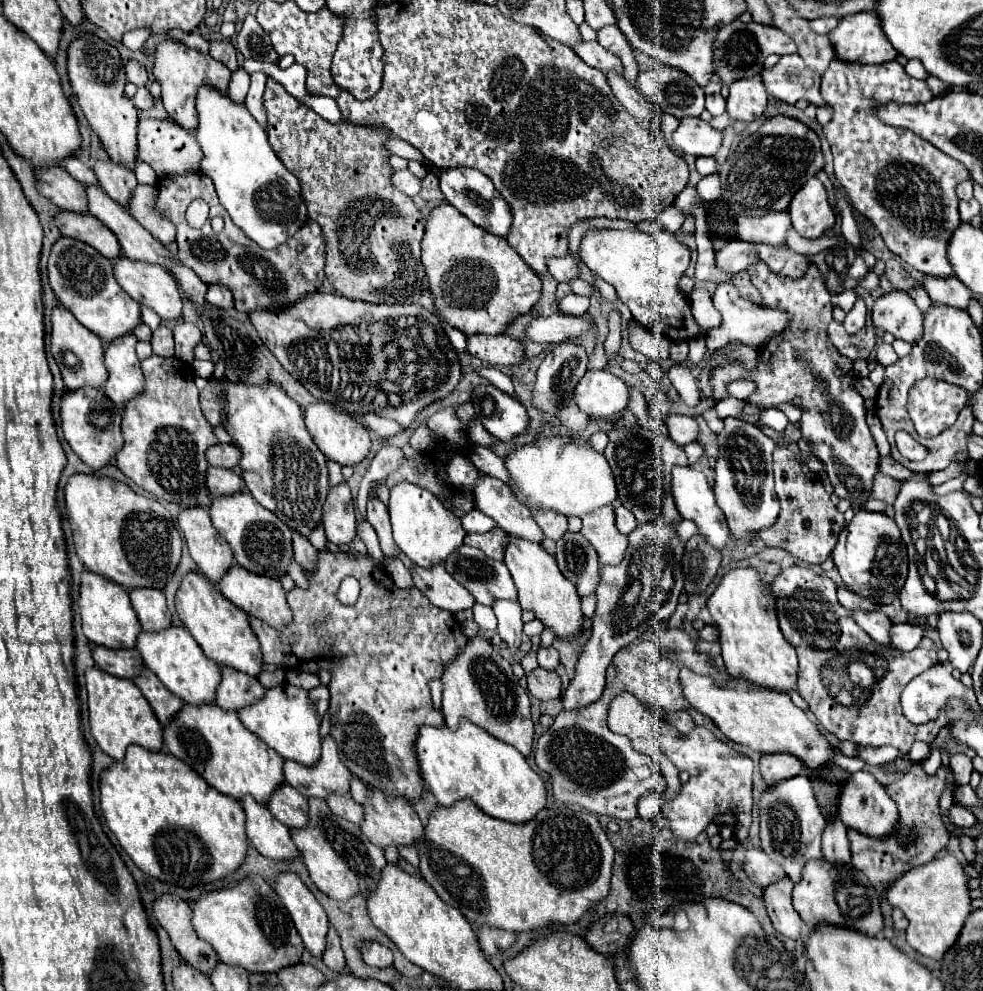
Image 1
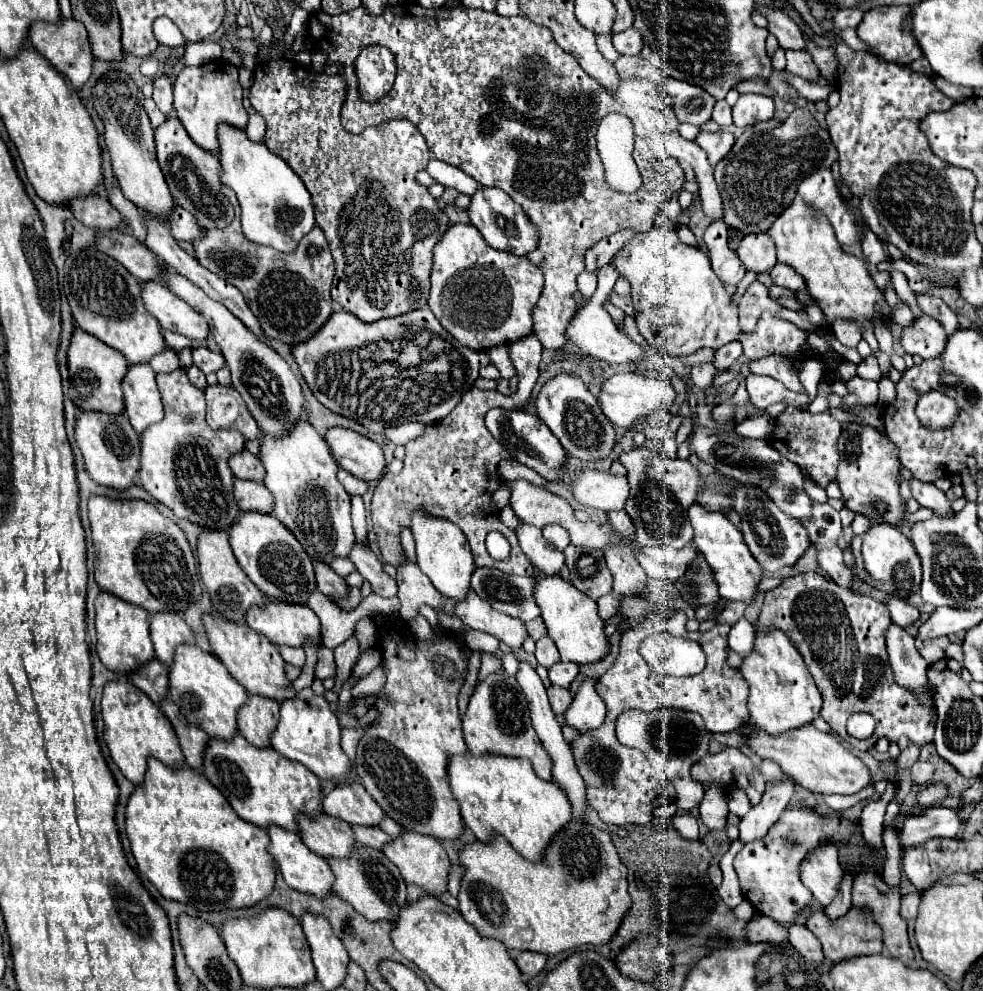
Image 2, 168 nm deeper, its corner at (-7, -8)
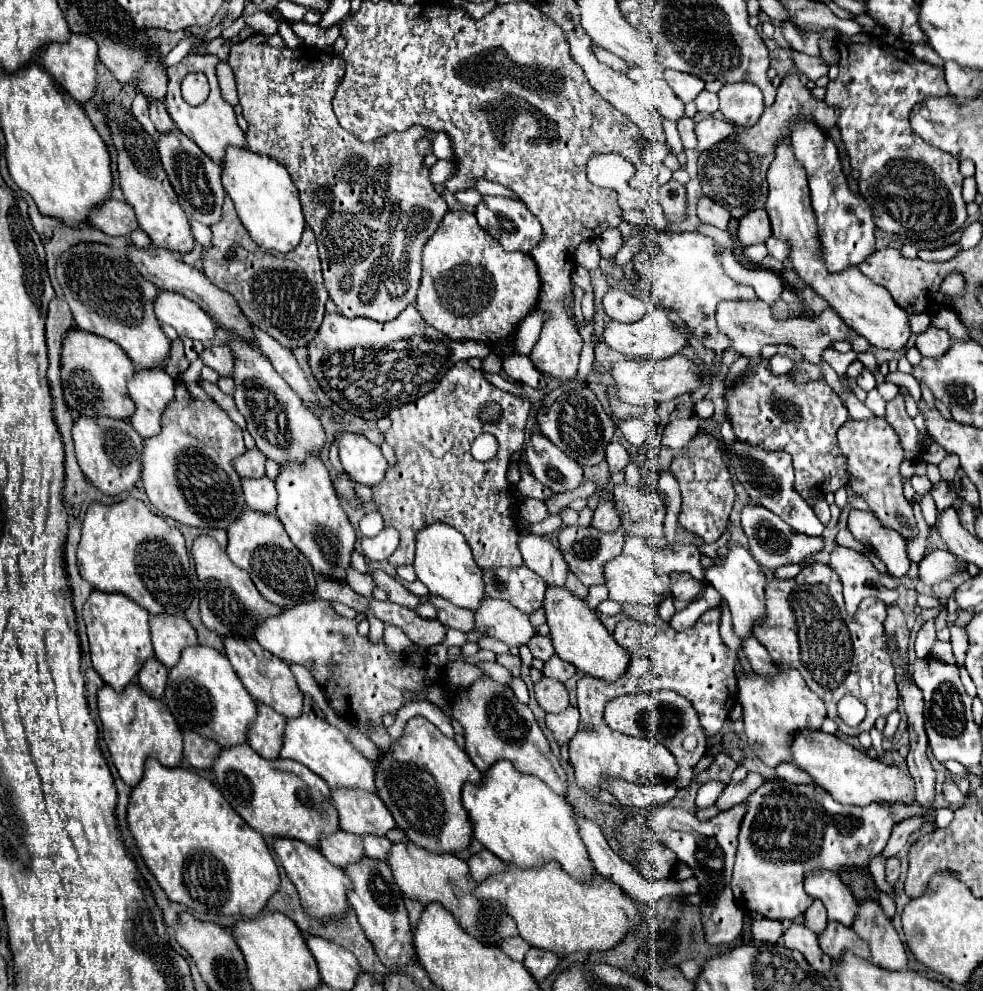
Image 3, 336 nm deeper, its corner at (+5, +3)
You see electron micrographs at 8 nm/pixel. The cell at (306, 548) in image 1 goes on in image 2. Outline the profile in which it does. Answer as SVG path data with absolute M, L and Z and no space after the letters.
M316 561L314 565L316 565L314 569L316 569L318 589L320 589L326 597L332 597L332 599L336 599L336 601L346 599L346 597L348 597L348 585L346 585L346 581L344 581L340 575L336 575L330 565L324 565L324 563L320 563L320 561Z

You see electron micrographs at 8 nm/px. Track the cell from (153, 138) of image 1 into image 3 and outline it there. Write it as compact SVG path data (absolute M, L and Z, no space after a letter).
M172 128L170 132L158 132L156 134L156 146L158 146L162 166L168 174L172 188L176 190L176 196L178 196L182 210L190 218L196 218L198 222L202 222L206 226L216 224L216 220L220 220L222 202L224 202L224 188L222 188L222 182L220 182L222 166L218 162L214 162L210 156L206 156L178 128Z

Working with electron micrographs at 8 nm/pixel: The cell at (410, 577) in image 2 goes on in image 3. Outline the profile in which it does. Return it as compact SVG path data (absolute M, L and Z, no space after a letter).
M428 594L426 598L428 598L428 602L436 608L438 620L440 620L444 626L448 626L448 628L458 628L458 630L462 630L462 632L470 632L470 630L472 630L472 622L474 622L472 610L456 608L452 602L444 600L442 596Z

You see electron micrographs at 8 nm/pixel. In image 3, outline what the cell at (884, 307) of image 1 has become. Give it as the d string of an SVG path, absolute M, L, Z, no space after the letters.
M928 326L924 332L916 336L916 348L920 350L922 356L932 356L932 358L942 356L950 344L952 344L952 338L948 336L948 332L936 326Z

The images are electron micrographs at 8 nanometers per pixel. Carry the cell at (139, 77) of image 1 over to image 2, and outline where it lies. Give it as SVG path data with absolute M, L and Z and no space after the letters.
M160 75L158 79L154 79L152 99L164 115L170 115L170 111L174 109L172 107L172 81L166 75Z

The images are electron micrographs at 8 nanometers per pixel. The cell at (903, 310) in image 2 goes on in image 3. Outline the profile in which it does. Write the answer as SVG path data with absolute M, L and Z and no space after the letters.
M910 314L910 332L920 334L930 326L930 316L928 314Z

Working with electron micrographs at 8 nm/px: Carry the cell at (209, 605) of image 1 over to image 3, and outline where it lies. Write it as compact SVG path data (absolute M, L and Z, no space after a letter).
M222 636L222 644L224 644L226 658L230 660L230 664L236 670L238 678L242 680L244 688L250 692L250 696L256 702L268 704L270 708L274 708L284 718L294 718L300 714L302 692L298 690L296 680L294 680L294 676L292 676L292 672L284 660L280 660L280 658L272 656L270 652L266 652L264 648L260 648L260 644L256 644L254 638L248 640L242 636Z

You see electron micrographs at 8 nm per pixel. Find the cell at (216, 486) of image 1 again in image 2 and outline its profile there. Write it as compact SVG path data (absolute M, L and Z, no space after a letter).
M234 479L234 497L242 511L272 513L272 493L262 483Z

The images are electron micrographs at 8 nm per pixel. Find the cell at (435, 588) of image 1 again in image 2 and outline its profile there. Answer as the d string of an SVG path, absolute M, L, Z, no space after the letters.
M474 591L468 593L466 601L456 601L456 617L474 631L484 631L506 643L510 649L522 647L528 637L526 625L510 615L504 615L480 599Z

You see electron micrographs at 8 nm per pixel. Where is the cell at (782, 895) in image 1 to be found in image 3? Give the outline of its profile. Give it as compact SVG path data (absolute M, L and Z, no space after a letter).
M790 924L782 934L782 942L784 942L784 946L798 950L808 960L808 964L812 964L814 970L818 970L818 972L830 970L832 958L828 958L828 954L824 954L820 950L816 934L812 930L808 930L804 924Z

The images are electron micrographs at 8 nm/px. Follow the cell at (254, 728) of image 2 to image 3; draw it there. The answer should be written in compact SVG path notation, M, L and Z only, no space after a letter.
M256 704L258 712L254 722L248 726L248 744L262 756L262 758L278 758L282 746L282 730L284 730L284 716L276 714L266 704Z

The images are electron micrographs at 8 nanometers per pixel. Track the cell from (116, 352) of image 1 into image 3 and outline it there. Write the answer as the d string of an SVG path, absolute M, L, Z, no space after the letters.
M144 368L144 370L136 370L130 378L128 378L128 394L136 406L134 414L130 416L130 424L132 428L144 438L144 436L152 436L156 432L160 432L160 416L166 408L166 404L172 400L174 396L174 380L170 374L166 374L160 368Z

